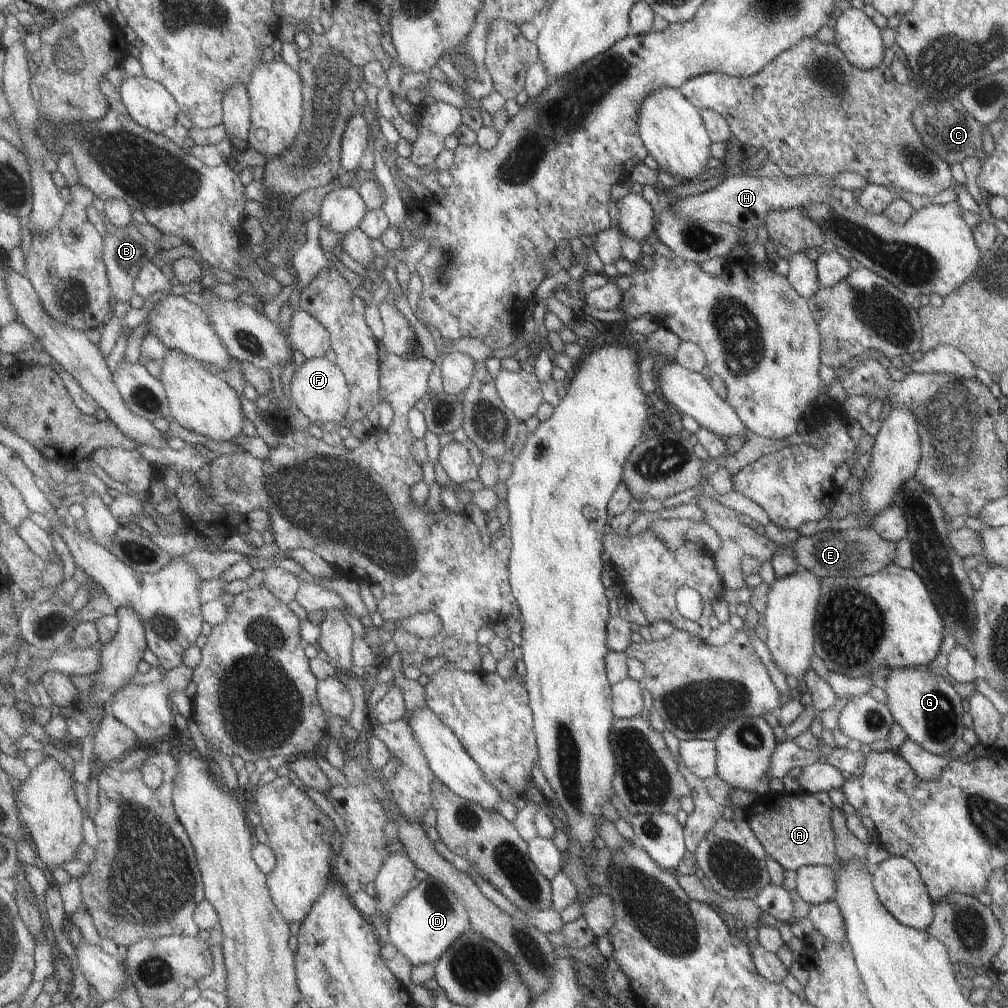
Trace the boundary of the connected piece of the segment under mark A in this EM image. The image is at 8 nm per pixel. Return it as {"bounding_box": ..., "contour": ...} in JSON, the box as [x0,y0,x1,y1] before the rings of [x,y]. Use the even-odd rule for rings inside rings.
{"bounding_box":[743,792,835,871],"contour":[[[825,792],[764,793],[743,809],[744,820],[757,842],[783,871],[795,871],[801,866],[835,864],[833,832],[829,824],[832,803]]]}

